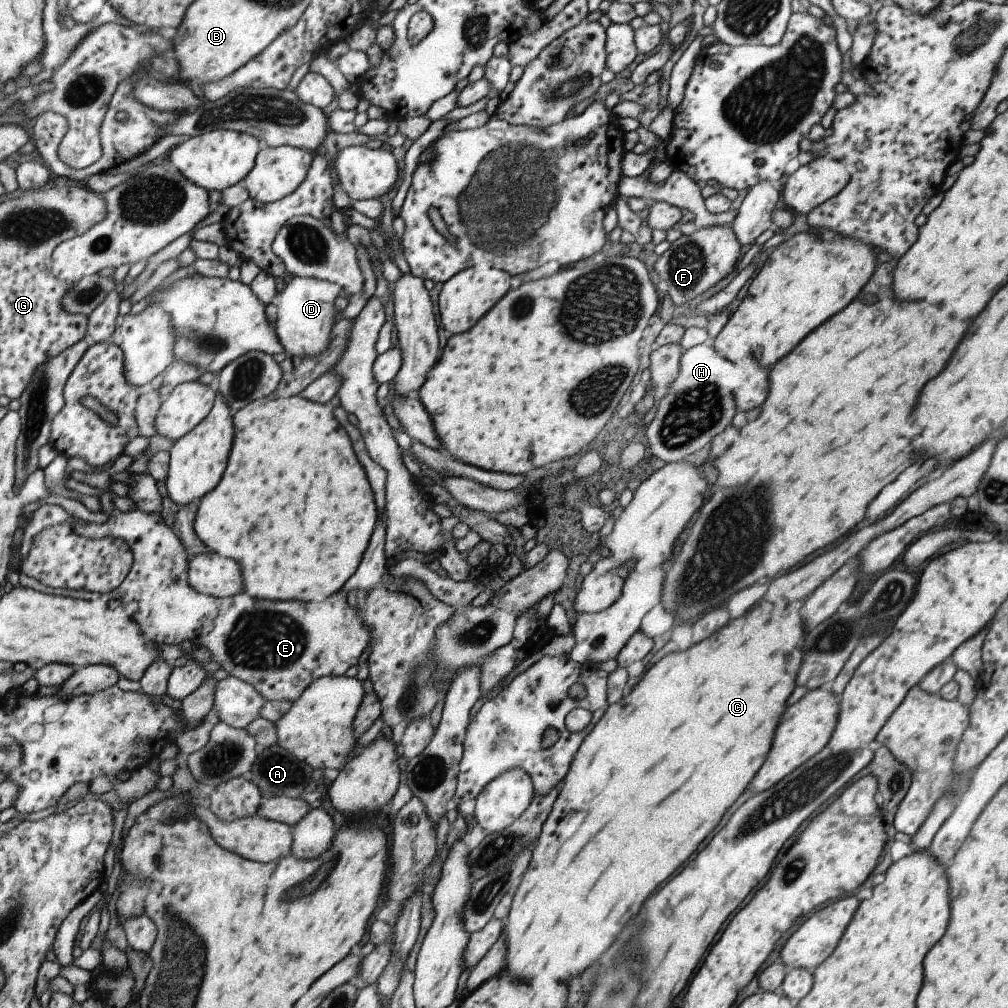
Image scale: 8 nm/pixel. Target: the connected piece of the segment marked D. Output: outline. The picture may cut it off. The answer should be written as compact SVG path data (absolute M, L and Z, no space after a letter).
M293 277L289 284L276 291L273 301L277 305L274 320L275 336L283 347L286 355L299 356L299 358L315 358L319 356L327 344L329 334L335 322L333 294L331 284L319 278Z

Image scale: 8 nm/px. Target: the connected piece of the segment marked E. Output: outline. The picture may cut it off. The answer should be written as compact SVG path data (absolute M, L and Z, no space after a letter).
M44 503L32 512L32 516L27 522L25 530L23 530L18 559L27 556L29 548L31 548L31 542L33 542L33 536L37 536L41 530L45 530L49 526L55 526L55 524L67 524L67 526L71 526L71 530L75 532L75 535L91 539L110 536L122 540L125 546L129 546L132 554L128 574L125 575L125 578L115 590L104 596L86 591L54 590L25 576L24 572L18 571L21 587L30 588L48 595L61 595L92 601L102 607L115 607L117 610L122 611L132 623L137 622L137 626L141 628L141 634L145 636L147 643L178 645L183 640L185 642L192 641L195 648L200 646L205 648L209 652L211 660L217 662L227 674L251 684L267 701L287 700L292 703L297 700L297 697L313 680L323 676L341 676L347 668L357 665L359 654L369 645L371 632L363 624L363 620L359 622L359 616L345 602L346 595L343 588L339 588L335 592L335 596L331 596L329 600L321 600L319 604L261 600L261 598L251 596L251 590L249 590L249 594L242 591L227 598L199 594L187 584L188 559L181 541L160 521L160 516L157 516L157 514L143 514L139 509L131 510L131 512L120 512L114 507L107 520L102 524L98 524L81 519L75 520L63 508Z

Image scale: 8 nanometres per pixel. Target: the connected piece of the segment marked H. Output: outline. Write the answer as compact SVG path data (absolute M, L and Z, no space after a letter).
M711 344L689 348L679 360L677 376L671 380L657 408L651 411L653 418L646 425L649 450L665 463L683 460L731 424L736 411L729 381L729 364L719 358Z

